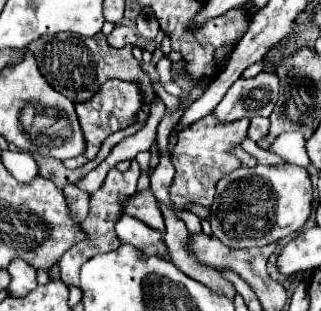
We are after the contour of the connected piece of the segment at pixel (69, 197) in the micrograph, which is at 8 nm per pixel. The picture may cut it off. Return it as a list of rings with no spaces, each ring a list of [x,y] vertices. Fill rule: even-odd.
[[[65,185],[63,189],[69,213],[75,223],[81,223],[87,217],[87,203],[89,203],[89,193],[81,191],[77,185]]]

